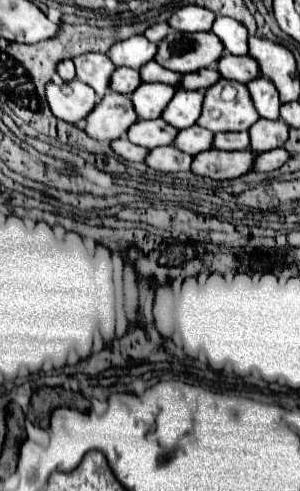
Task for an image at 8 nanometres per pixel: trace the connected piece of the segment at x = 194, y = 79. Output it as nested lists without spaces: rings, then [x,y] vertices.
[[[200,69],[194,73],[186,73],[182,75],[182,81],[176,85],[176,89],[208,89],[210,85],[214,85],[220,79],[216,69]]]

